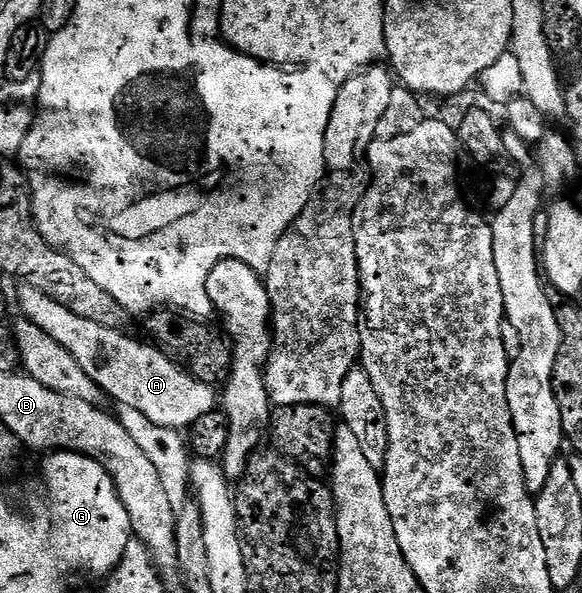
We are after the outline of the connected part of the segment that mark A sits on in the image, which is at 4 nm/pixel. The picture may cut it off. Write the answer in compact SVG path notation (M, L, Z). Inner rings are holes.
M20 287L19 308L26 319L32 320L49 338L54 338L81 362L81 366L100 388L102 393L112 396L123 408L141 410L149 422L162 428L187 430L201 414L216 411L217 392L212 385L202 384L178 364L174 364L154 344L130 340L126 331L81 318L73 310L65 310L61 302L49 298L39 288Z

